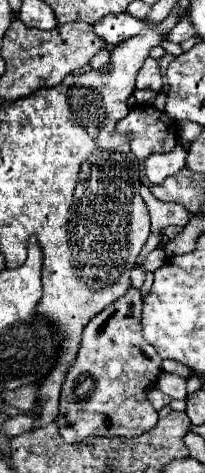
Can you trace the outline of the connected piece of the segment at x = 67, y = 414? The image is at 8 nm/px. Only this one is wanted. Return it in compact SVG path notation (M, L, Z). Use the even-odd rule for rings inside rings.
M131 286L85 326L77 360L67 372L61 390L57 426L65 442L81 444L89 438L113 436L131 438L157 424L159 416L147 394L155 388L163 368L159 354L141 334L141 308L143 296Z

